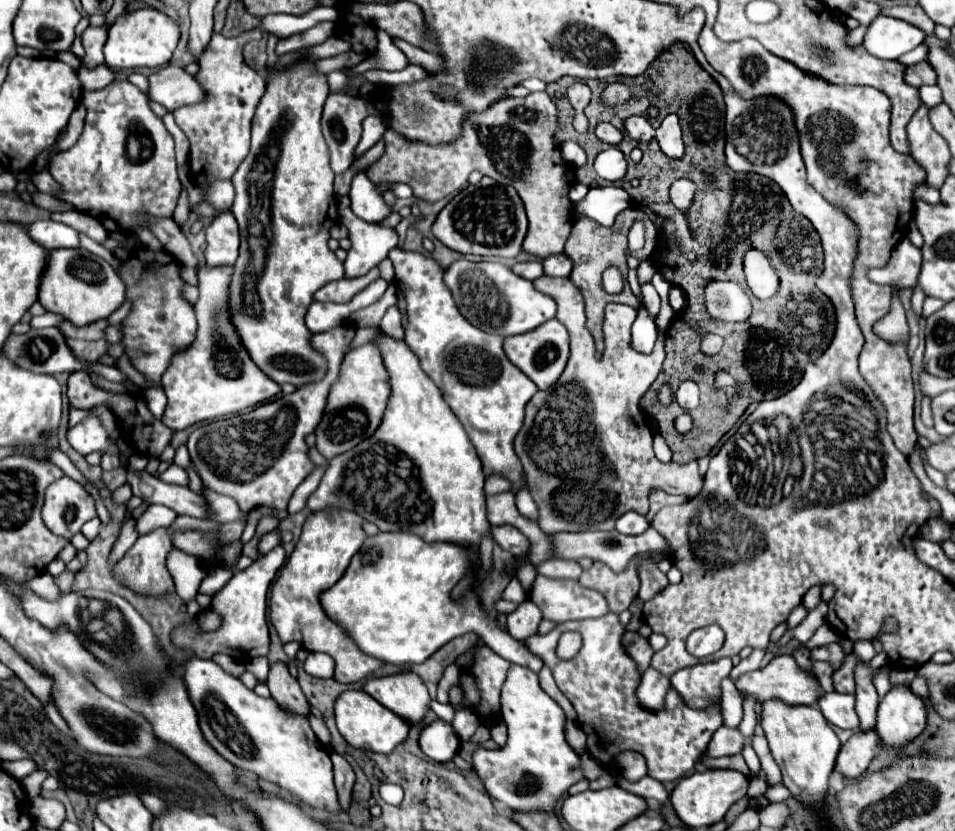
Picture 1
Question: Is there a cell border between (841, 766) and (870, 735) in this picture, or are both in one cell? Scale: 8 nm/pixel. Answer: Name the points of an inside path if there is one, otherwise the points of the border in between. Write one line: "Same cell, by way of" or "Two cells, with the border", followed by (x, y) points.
Same cell, by way of (857, 753)

